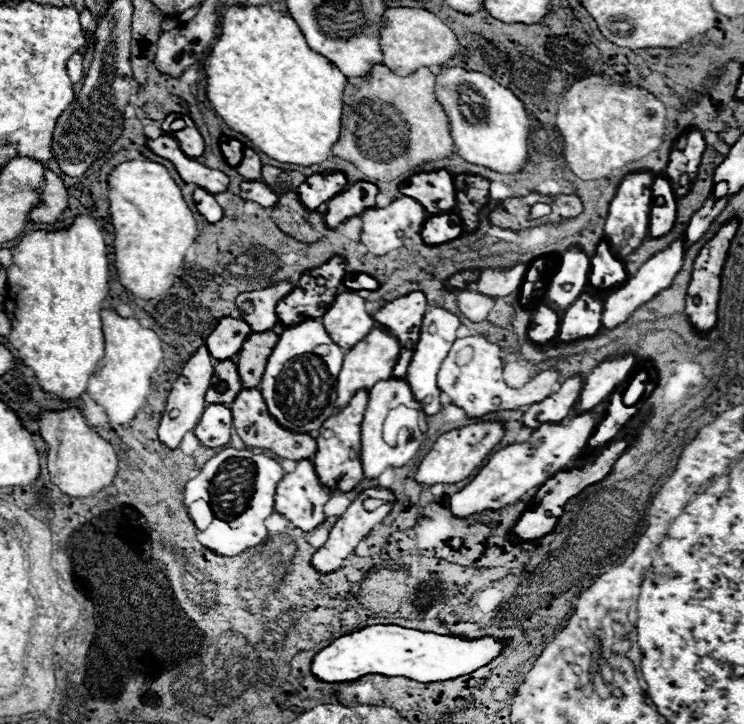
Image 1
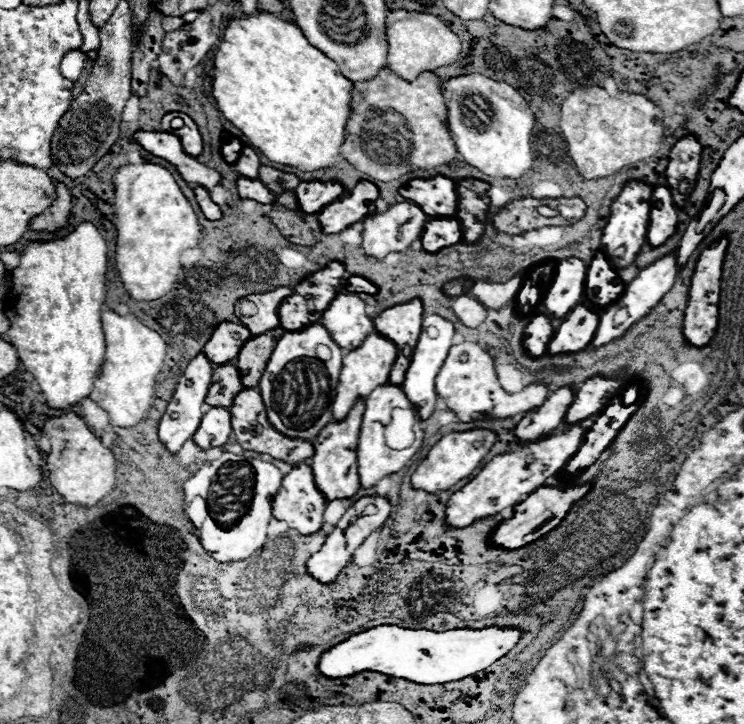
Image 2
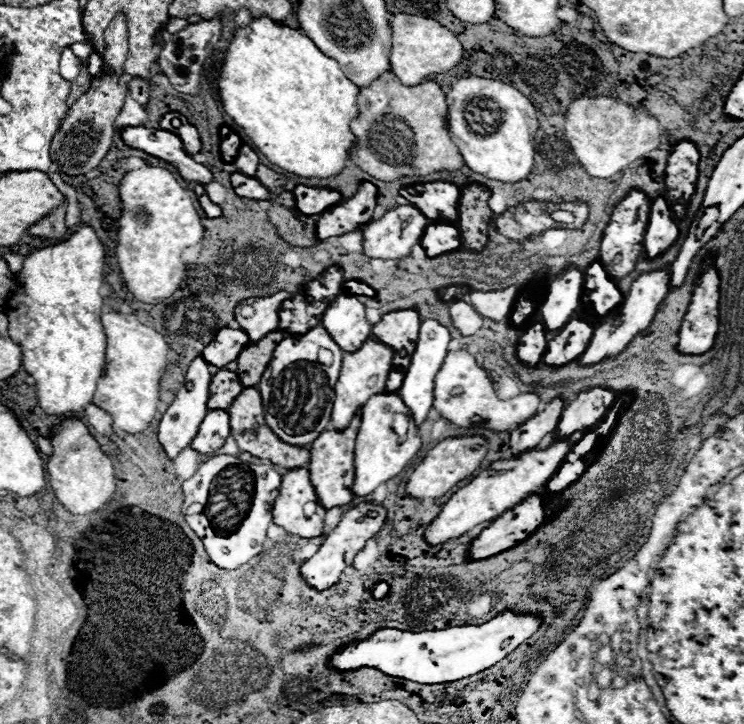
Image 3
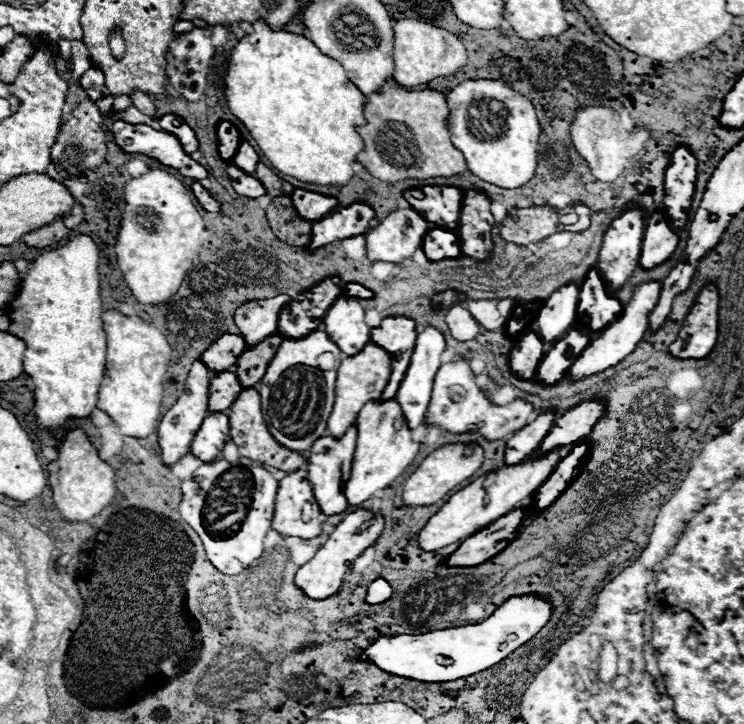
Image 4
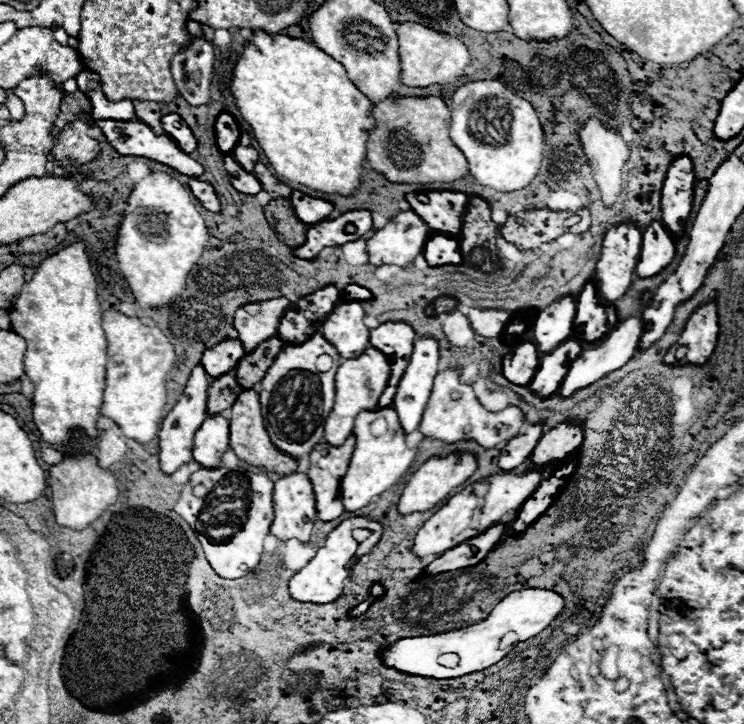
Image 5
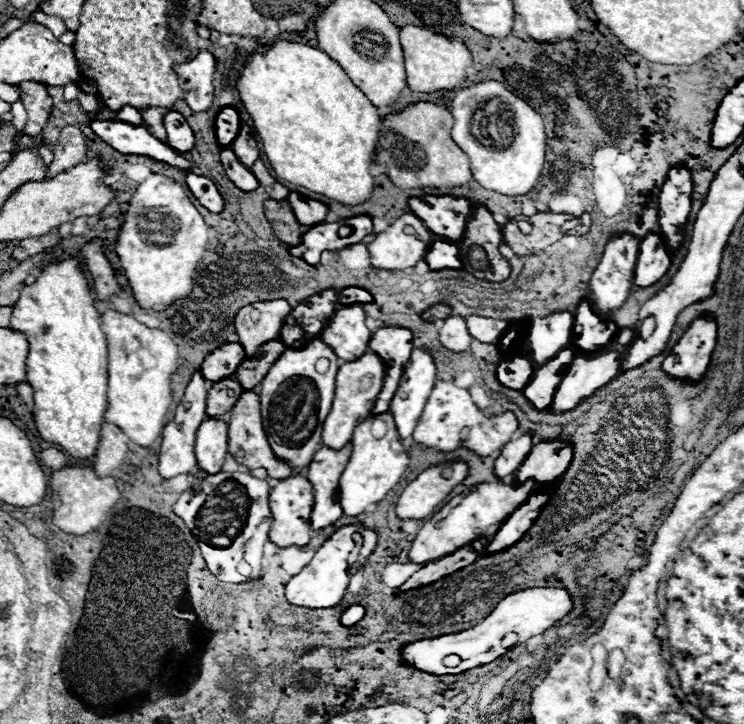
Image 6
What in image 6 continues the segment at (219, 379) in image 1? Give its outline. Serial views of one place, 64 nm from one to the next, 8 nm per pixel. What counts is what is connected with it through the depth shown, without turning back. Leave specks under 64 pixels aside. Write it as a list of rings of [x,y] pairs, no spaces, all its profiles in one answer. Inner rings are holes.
[[[224,378],[220,382],[214,382],[212,388],[208,390],[208,406],[206,406],[206,414],[212,416],[222,416],[228,410],[232,410],[232,406],[236,404],[236,400],[240,398],[244,390],[240,388],[240,384],[232,378]]]

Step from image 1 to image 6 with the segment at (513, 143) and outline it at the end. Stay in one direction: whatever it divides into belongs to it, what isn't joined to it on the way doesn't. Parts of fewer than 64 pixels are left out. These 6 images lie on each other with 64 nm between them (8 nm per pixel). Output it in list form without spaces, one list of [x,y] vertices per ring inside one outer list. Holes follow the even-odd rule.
[[[488,80],[458,90],[452,98],[452,140],[470,158],[474,180],[504,196],[524,196],[532,192],[546,162],[546,132],[542,116],[522,98],[514,96],[500,82]]]

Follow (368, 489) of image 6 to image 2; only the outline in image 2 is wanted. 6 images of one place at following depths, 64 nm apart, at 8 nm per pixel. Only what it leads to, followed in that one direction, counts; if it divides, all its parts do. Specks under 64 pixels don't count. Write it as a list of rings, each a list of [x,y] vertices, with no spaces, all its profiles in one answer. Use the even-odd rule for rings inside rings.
[[[384,384],[380,388],[376,388],[368,398],[366,398],[366,410],[364,410],[364,418],[362,418],[362,428],[360,428],[360,436],[358,436],[358,448],[356,448],[356,462],[358,462],[358,476],[360,476],[360,488],[372,488],[376,486],[386,474],[394,474],[400,472],[408,460],[418,452],[418,448],[422,446],[422,440],[418,438],[410,448],[406,450],[392,450],[386,440],[384,440],[384,426],[390,422],[390,412],[394,408],[412,408],[412,404],[408,402],[406,394],[402,392],[402,388],[392,388],[390,384]]]

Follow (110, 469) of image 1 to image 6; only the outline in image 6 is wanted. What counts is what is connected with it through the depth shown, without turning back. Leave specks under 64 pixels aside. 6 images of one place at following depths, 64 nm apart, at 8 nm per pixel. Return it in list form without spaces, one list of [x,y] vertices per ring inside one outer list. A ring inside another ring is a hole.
[[[66,466],[58,472],[52,472],[50,490],[54,496],[54,516],[52,516],[54,526],[58,526],[62,532],[74,534],[74,536],[84,536],[84,534],[96,532],[102,526],[102,522],[106,520],[106,514],[110,512],[110,508],[120,498],[114,478],[98,478],[94,474],[92,466],[84,466],[84,468]]]

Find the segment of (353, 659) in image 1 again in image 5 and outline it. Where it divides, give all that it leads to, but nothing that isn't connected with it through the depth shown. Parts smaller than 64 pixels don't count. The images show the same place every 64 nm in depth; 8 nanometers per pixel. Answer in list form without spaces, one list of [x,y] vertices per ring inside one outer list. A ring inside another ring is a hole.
[[[526,588],[526,590],[508,594],[504,600],[500,600],[496,604],[496,608],[488,614],[486,620],[482,620],[474,626],[452,630],[452,632],[442,632],[442,634],[434,634],[434,636],[402,638],[394,646],[390,646],[390,650],[384,650],[380,654],[388,666],[398,668],[402,672],[412,672],[416,676],[428,676],[428,678],[438,678],[438,680],[440,678],[458,678],[458,676],[464,676],[470,672],[484,670],[484,668],[496,664],[498,660],[502,660],[506,656],[506,650],[500,650],[498,644],[504,638],[504,634],[516,632],[518,642],[534,638],[546,626],[550,626],[552,620],[562,610],[564,610],[564,598],[560,594],[556,594],[552,590],[542,590],[542,588]],[[442,654],[456,654],[460,658],[458,666],[446,668],[446,666],[438,664],[438,658]]]

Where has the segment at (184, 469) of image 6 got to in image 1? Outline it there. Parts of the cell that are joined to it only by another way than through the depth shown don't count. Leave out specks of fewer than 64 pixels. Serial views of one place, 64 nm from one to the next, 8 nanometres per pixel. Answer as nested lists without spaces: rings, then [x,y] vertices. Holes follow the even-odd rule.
[[[200,346],[196,350],[196,354],[186,362],[182,376],[188,378],[188,384],[176,384],[174,382],[170,396],[168,396],[168,402],[166,402],[166,410],[164,410],[160,426],[158,426],[158,438],[168,448],[178,448],[182,438],[186,436],[186,432],[196,428],[196,424],[204,412],[204,404],[206,404],[204,394],[206,394],[206,390],[210,386],[210,378],[212,378],[212,358],[210,358],[206,346]]]

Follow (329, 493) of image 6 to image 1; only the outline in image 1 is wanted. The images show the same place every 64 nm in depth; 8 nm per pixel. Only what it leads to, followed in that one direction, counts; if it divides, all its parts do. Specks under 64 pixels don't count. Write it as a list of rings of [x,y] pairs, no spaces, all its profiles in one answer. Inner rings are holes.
[[[364,390],[356,392],[352,402],[348,404],[348,408],[334,414],[332,420],[326,420],[324,428],[320,428],[320,432],[318,432],[318,438],[316,438],[318,450],[312,456],[312,464],[320,478],[320,484],[330,488],[332,492],[352,492],[354,486],[362,480],[362,466],[360,466],[360,432],[362,430],[360,430],[360,424],[362,424],[366,400],[368,400],[368,392],[364,392]]]

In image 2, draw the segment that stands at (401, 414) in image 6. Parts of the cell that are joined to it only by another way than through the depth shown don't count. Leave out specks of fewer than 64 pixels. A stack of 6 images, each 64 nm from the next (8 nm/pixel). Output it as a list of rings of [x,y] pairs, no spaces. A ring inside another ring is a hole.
[[[426,316],[422,320],[422,332],[420,332],[416,350],[412,354],[410,368],[406,372],[406,380],[402,384],[402,390],[404,390],[406,398],[412,402],[412,406],[416,408],[416,414],[418,414],[420,420],[426,420],[434,412],[436,398],[438,398],[436,396],[436,388],[434,388],[434,378],[436,378],[438,370],[442,368],[442,364],[444,364],[444,360],[448,356],[448,350],[450,350],[450,344],[452,344],[452,336],[454,336],[452,322],[446,322],[440,316]]]

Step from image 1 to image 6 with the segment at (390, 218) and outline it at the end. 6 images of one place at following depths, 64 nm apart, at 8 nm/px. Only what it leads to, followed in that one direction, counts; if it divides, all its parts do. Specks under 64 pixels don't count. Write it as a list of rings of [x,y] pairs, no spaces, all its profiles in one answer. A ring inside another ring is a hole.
[[[402,214],[370,244],[370,262],[378,270],[406,270],[422,260],[432,244],[432,234],[416,214]],[[410,228],[412,234],[406,232]]]

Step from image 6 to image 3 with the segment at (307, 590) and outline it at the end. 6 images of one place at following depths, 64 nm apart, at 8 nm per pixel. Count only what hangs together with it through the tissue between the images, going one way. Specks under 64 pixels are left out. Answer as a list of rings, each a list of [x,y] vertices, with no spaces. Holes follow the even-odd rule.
[[[362,502],[360,506],[348,510],[344,514],[344,518],[340,520],[340,524],[326,536],[324,544],[320,546],[320,550],[302,564],[300,568],[300,576],[316,590],[328,590],[332,588],[334,584],[338,584],[340,580],[340,574],[346,566],[352,564],[352,560],[356,558],[356,554],[366,546],[366,542],[370,538],[374,538],[382,526],[384,526],[384,520],[386,520],[386,510],[382,506],[376,506],[376,504],[366,504]],[[370,512],[374,512],[374,516],[370,516]]]

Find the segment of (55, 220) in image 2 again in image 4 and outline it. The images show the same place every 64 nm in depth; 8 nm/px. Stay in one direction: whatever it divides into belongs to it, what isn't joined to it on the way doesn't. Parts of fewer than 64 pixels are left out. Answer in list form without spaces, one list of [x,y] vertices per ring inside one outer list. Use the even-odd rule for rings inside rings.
[[[56,220],[50,226],[44,226],[44,228],[36,230],[36,232],[30,232],[30,234],[22,236],[22,240],[30,248],[46,248],[46,246],[52,246],[52,244],[64,240],[68,234],[70,234],[70,230],[64,226],[64,222]]]

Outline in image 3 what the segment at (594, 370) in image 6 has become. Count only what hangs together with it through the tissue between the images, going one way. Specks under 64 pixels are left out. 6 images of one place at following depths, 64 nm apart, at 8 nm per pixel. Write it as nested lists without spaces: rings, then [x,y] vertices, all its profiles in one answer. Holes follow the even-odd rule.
[[[652,272],[652,274],[644,274],[638,280],[634,280],[632,286],[630,286],[628,296],[622,300],[620,308],[616,308],[612,312],[612,316],[608,316],[608,320],[602,320],[594,328],[594,336],[592,336],[588,348],[584,350],[584,354],[580,356],[580,364],[590,366],[590,364],[600,364],[608,356],[614,358],[614,356],[618,356],[634,340],[636,334],[644,332],[650,326],[650,322],[652,322],[652,318],[654,318],[660,302],[670,292],[668,290],[668,280],[670,280],[670,276],[666,272]]]

